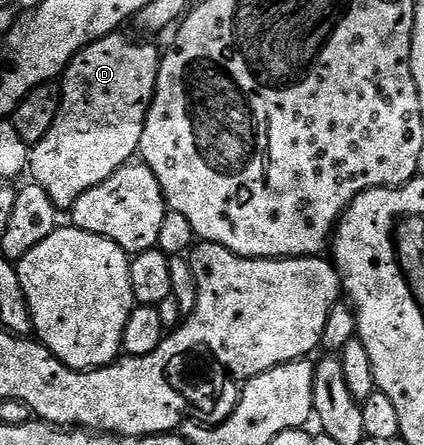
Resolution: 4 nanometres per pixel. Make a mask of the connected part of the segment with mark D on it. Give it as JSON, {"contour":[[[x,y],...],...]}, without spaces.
{"contour":[[[124,31],[99,37],[72,56],[72,62],[64,70],[59,82],[61,95],[58,119],[54,119],[54,127],[50,127],[46,139],[31,146],[28,155],[27,172],[32,173],[31,180],[42,187],[46,195],[50,195],[56,210],[72,210],[74,203],[78,203],[78,199],[82,199],[90,187],[106,183],[110,175],[117,173],[139,154],[146,115],[156,90],[161,56],[161,50],[156,50],[152,45],[139,45],[134,38],[127,37]]]}

